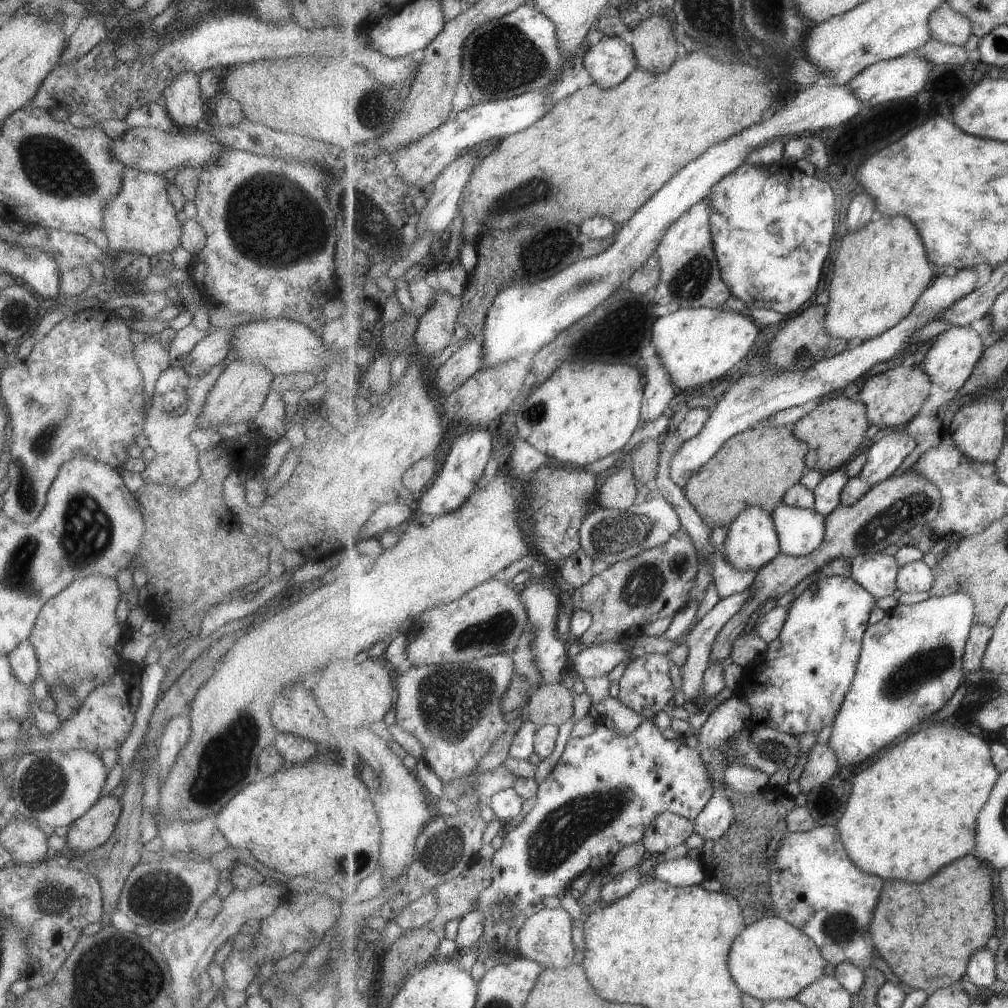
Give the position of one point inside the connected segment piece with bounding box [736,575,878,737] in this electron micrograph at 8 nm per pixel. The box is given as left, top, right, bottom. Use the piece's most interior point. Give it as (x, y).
(800, 683)

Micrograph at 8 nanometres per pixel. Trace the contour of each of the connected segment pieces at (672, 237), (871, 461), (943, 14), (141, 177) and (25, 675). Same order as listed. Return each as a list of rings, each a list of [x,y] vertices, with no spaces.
[[[707,196],[694,207],[691,207],[668,230],[657,249],[660,256],[662,277],[655,287],[655,292],[653,292],[655,304],[667,305],[674,310],[699,307],[723,308],[732,292],[723,280],[712,238],[710,197]]]
[[[904,428],[883,432],[867,446],[867,461],[856,477],[851,477],[841,493],[843,505],[859,502],[881,481],[886,481],[915,450],[917,438],[906,434]]]
[[[947,2],[932,14],[929,28],[933,39],[959,46],[965,44],[973,34],[973,25],[969,17],[957,12]]]
[[[123,169],[117,196],[111,199],[102,212],[110,253],[139,253],[150,257],[163,252],[172,253],[180,245],[182,226],[175,219],[175,210],[167,199],[166,180],[160,173]]]
[[[20,642],[7,656],[11,674],[26,687],[32,686],[38,674],[38,662],[32,644]]]

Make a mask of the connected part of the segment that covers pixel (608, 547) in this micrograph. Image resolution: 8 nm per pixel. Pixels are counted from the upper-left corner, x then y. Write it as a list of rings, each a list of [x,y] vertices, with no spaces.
[[[663,496],[648,497],[643,503],[635,503],[630,509],[610,509],[599,505],[589,513],[580,528],[582,549],[595,561],[601,560],[608,566],[629,560],[646,550],[665,544],[675,531],[683,528],[682,520],[675,507]]]

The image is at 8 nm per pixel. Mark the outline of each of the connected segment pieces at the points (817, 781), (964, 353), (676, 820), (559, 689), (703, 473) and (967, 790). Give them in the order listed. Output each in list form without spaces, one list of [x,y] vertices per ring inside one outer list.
[[[816,742],[808,753],[805,769],[799,776],[802,792],[811,792],[816,786],[829,782],[839,766],[836,750],[830,742]]]
[[[970,326],[953,327],[939,334],[922,362],[923,370],[932,378],[932,382],[941,389],[959,390],[971,378],[975,366],[984,356],[985,344],[981,333]]]
[[[667,811],[646,830],[643,844],[649,853],[663,854],[665,850],[683,844],[693,832],[696,832],[694,821]]]
[[[563,683],[541,685],[527,704],[527,718],[538,724],[538,728],[545,725],[561,726],[567,721],[573,721],[573,694]]]
[[[763,425],[762,427],[751,428],[724,442],[714,458],[707,461],[695,472],[684,488],[687,498],[694,504],[697,512],[700,512],[701,518],[712,529],[730,526],[739,516],[739,513],[749,507],[761,507],[763,510],[773,513],[776,509],[775,504],[783,502],[789,489],[799,484],[799,480],[808,470],[806,458],[809,451],[809,443],[797,438],[792,426]]]
[[[937,722],[937,724],[929,724],[924,729],[921,728],[911,732],[906,737],[895,742],[891,747],[883,751],[879,756],[873,758],[866,765],[863,765],[863,770],[855,776],[853,780],[853,790],[851,798],[848,800],[847,810],[841,818],[839,826],[842,836],[842,841],[848,850],[852,861],[865,872],[877,874],[885,880],[889,878],[897,878],[897,880],[909,880],[909,882],[925,882],[927,878],[931,878],[933,874],[937,874],[943,866],[955,862],[961,856],[967,856],[976,850],[975,838],[977,838],[977,823],[981,809],[987,804],[989,797],[995,788],[996,782],[999,780],[1000,772],[993,762],[991,745],[987,744],[985,738],[971,734],[969,730],[953,727],[946,722]]]

